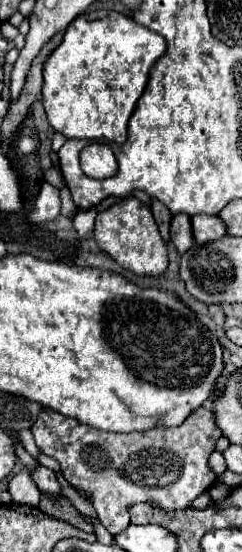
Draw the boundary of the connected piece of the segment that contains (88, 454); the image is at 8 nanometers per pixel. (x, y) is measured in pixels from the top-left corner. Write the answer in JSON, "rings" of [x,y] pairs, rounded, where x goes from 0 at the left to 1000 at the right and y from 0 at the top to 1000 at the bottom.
{"rings":[[[855,726],[831,741],[781,752],[764,770],[740,774],[649,774],[624,781],[591,784],[442,784],[384,777],[368,770],[343,770],[310,759],[285,759],[219,741],[178,741],[153,755],[153,763],[128,774],[145,788],[153,810],[244,835],[260,864],[285,871],[293,882],[318,889],[343,889],[368,904],[376,915],[401,926],[409,944],[434,951],[434,958],[459,969],[492,969],[533,955],[533,918],[558,911],[624,911],[649,915],[674,926],[731,926],[731,922],[781,922],[789,911],[864,889],[872,875],[897,871],[888,857],[864,846],[864,824],[888,817],[897,795],[921,788],[913,777],[888,770],[880,755],[880,737]]]}

